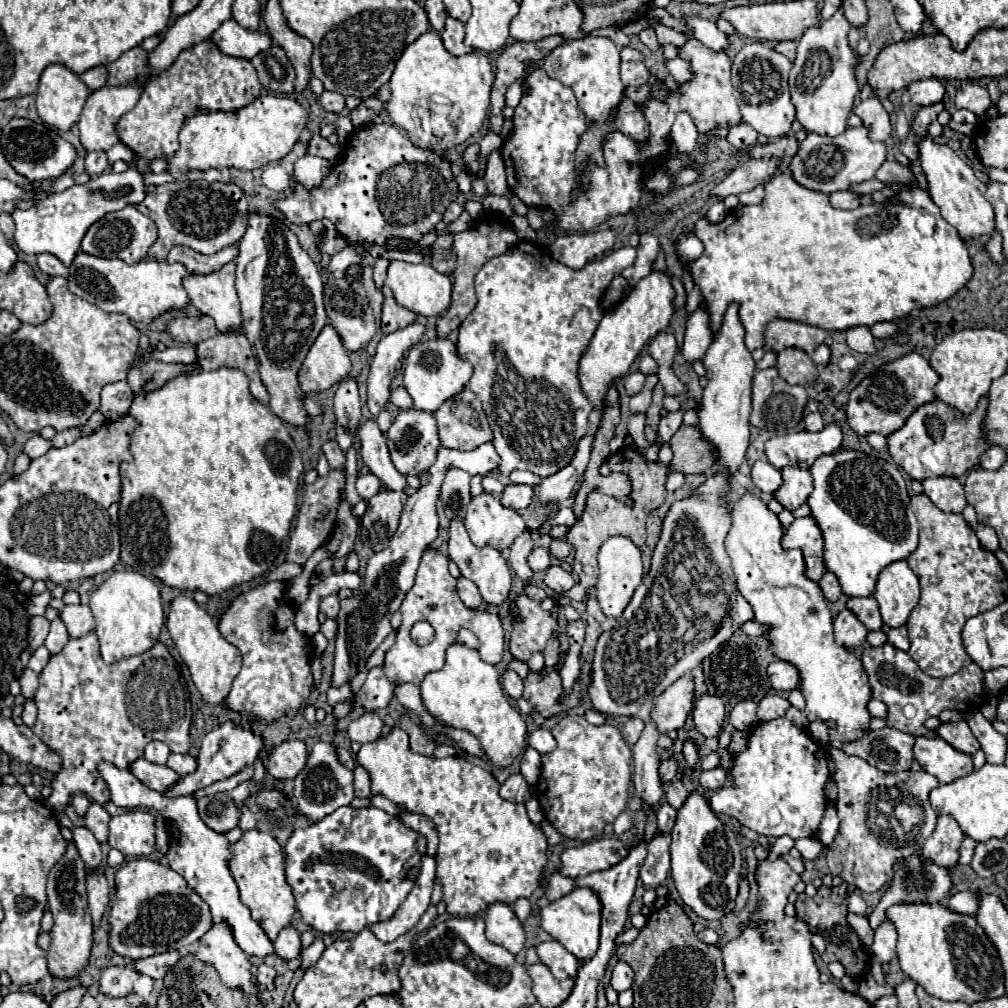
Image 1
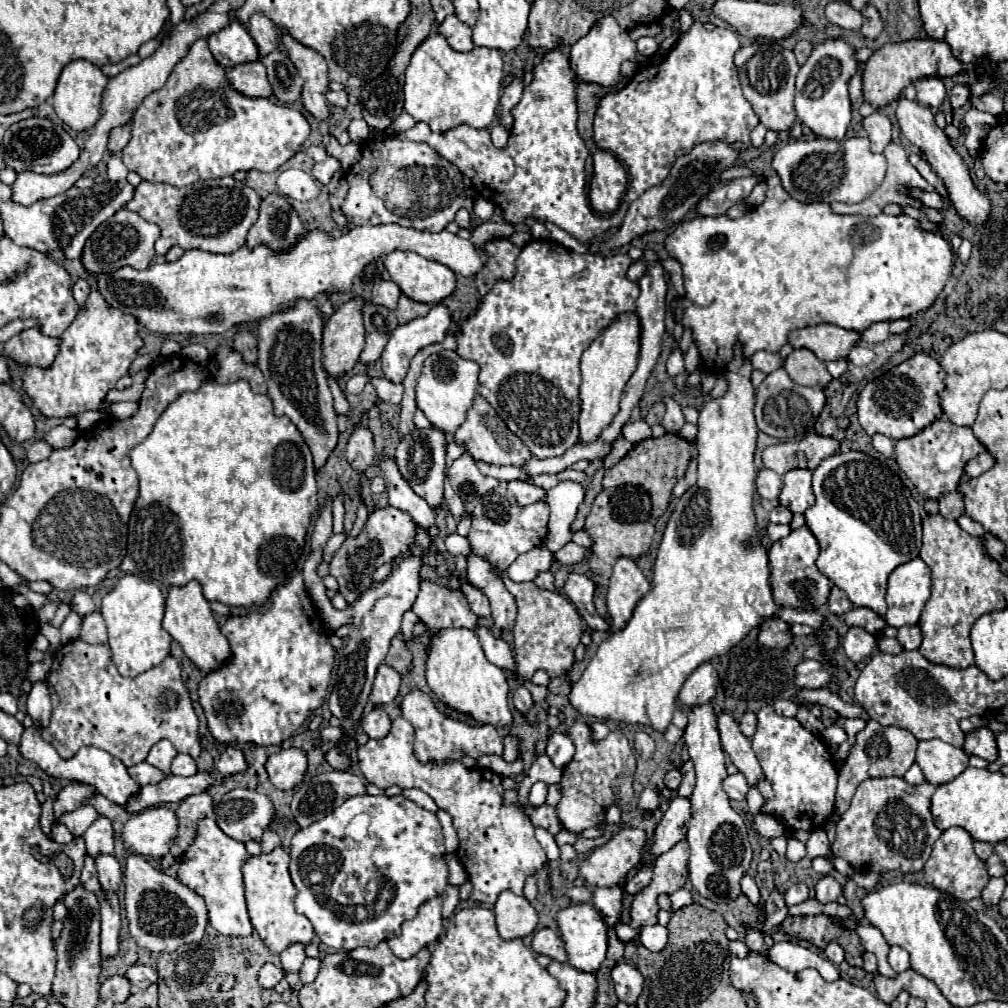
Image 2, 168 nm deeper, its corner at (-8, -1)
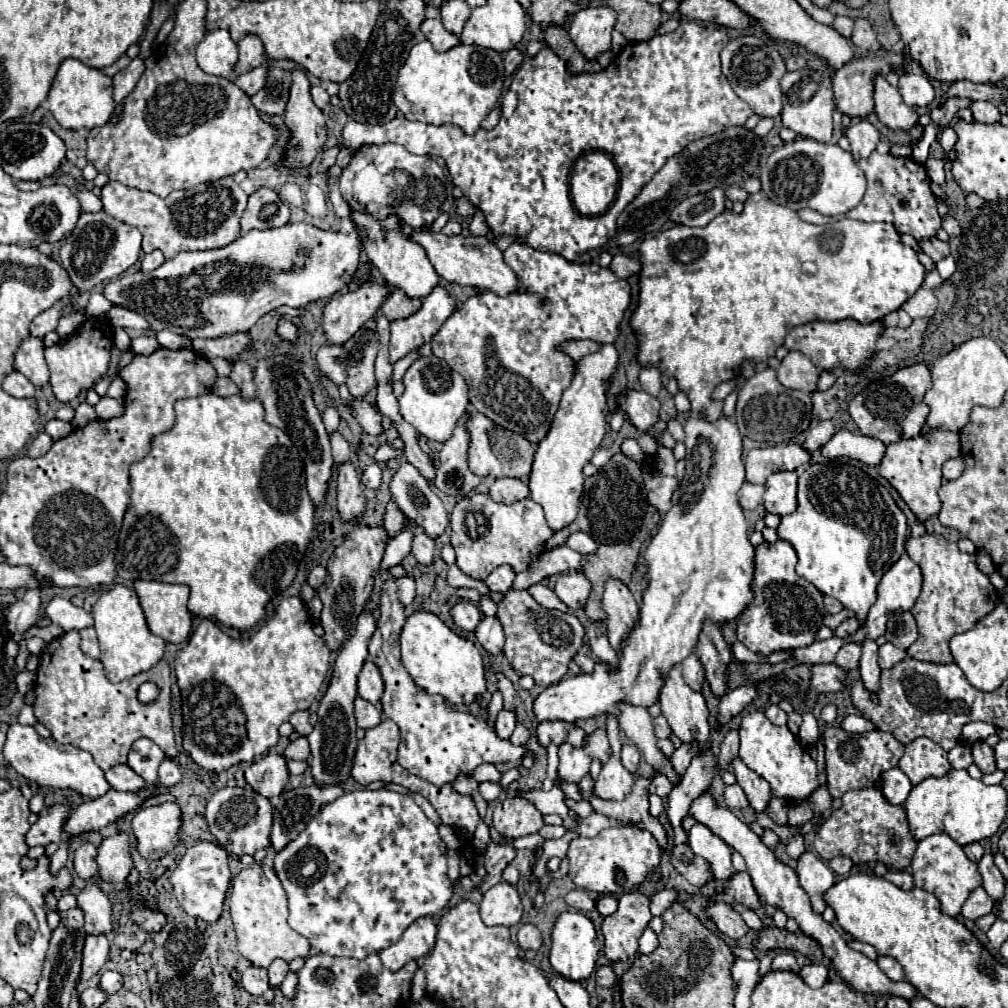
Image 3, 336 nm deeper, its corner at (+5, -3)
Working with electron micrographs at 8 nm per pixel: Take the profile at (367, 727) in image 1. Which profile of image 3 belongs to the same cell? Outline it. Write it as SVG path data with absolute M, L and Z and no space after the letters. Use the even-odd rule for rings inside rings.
M361 697L355 699L355 717L357 717L357 725L361 729L371 729L371 727L379 725L379 721L381 721L381 713L377 711L377 707Z

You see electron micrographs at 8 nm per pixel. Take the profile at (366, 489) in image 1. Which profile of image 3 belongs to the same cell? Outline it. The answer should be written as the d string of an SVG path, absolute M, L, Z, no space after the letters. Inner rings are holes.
M377 463L369 465L369 467L363 471L361 481L363 481L365 487L369 487L369 489L377 489L377 487L381 485L381 469L379 469L379 465L377 465Z

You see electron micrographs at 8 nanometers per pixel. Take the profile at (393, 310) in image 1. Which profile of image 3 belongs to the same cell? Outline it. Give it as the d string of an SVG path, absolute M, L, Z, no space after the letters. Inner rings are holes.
M393 289L391 295L389 295L389 299L383 303L381 313L383 313L389 321L405 319L405 317L413 315L415 311L419 311L419 305L421 305L421 299L411 299L411 297L405 295L405 291Z

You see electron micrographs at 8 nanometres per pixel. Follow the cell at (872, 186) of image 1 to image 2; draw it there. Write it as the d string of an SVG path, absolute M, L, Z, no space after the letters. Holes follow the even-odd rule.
M910 189L910 195L914 197L914 199L918 199L918 201L922 201L924 205L928 205L928 207L934 207L934 209L940 209L940 207L946 207L948 203L934 191L934 193L926 193L926 191L916 191L916 189Z

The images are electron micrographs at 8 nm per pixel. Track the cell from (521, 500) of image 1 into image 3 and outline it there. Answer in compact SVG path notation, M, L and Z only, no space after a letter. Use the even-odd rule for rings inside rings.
M497 479L489 487L489 495L497 503L511 505L511 503L517 503L517 501L529 497L529 487L521 479Z

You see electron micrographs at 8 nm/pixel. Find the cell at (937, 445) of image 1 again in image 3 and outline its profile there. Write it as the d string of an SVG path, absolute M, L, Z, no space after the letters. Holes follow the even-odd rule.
M931 429L925 435L919 435L915 439L897 441L887 445L885 457L879 465L879 473L897 489L901 499L907 503L907 507L915 513L915 517L925 523L929 517L937 515L941 509L941 501L937 497L937 491L941 487L941 465L961 455L959 435L949 431L935 431Z

